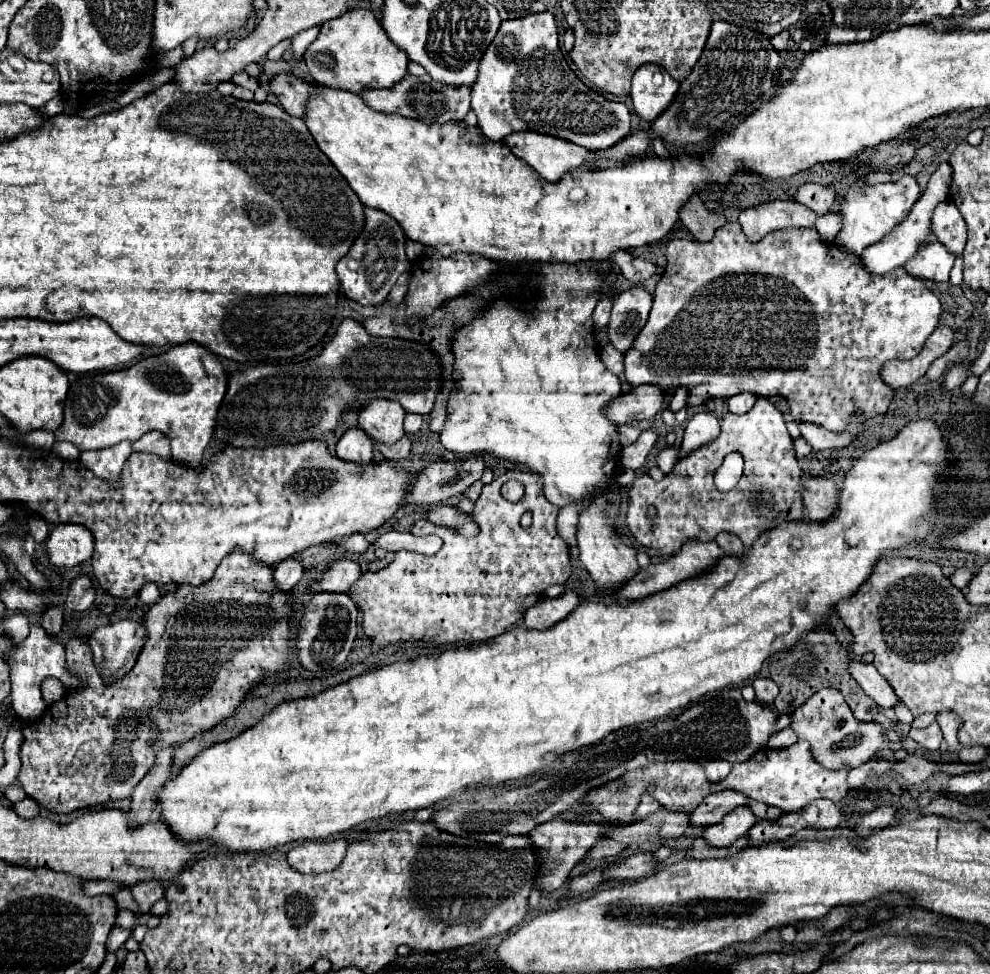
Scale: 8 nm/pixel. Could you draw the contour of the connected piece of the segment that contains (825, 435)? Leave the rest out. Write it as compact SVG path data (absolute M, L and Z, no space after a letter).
M853 419L849 423L849 427L843 433L831 433L821 425L815 423L801 423L801 435L803 439L813 447L813 449L825 449L825 447L845 447L851 443L853 435L863 429L863 421L861 419Z

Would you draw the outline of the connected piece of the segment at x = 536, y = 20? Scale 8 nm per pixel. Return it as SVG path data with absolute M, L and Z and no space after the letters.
M549 11L533 13L521 19L503 21L489 49L481 57L477 81L471 85L471 109L477 115L481 133L491 141L503 141L513 131L541 131L545 135L561 137L585 149L609 149L629 135L631 113L625 103L615 103L591 91L567 65L559 49L557 25Z

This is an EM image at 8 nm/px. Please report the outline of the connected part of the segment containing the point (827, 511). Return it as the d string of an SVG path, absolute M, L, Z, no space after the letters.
M811 477L805 481L803 503L805 503L805 517L813 523L829 521L837 513L839 501L839 487L825 477Z

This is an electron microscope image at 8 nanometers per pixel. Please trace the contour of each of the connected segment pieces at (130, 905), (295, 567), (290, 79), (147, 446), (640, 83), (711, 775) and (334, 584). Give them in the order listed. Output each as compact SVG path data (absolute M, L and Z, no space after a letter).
M121 889L119 893L115 893L113 895L115 897L115 901L117 901L117 905L119 905L119 909L129 909L129 911L133 911L133 915L139 919L143 913L141 913L141 909L139 909L139 905L133 901L133 895L131 895L131 891L129 889Z
M287 559L281 565L277 565L273 583L279 591L291 591L303 577L303 567L297 559Z
M279 71L269 79L269 87L271 87L271 93L277 97L279 105L289 115L293 117L305 115L305 103L307 103L309 91L313 91L313 87L307 81L295 77L293 73Z
M149 431L147 435L143 435L139 441L133 443L133 449L135 451L149 451L149 453L155 453L163 459L171 459L170 439L159 431Z
M641 65L631 85L635 113L645 121L655 121L671 105L677 89L679 83L659 65Z
M709 761L709 763L705 765L707 779L709 779L711 783L717 783L717 781L721 781L721 779L725 779L725 777L729 775L731 767L733 767L733 765L729 765L729 761Z
M335 559L327 571L309 587L309 593L347 593L349 587L361 577L361 567L351 559Z

